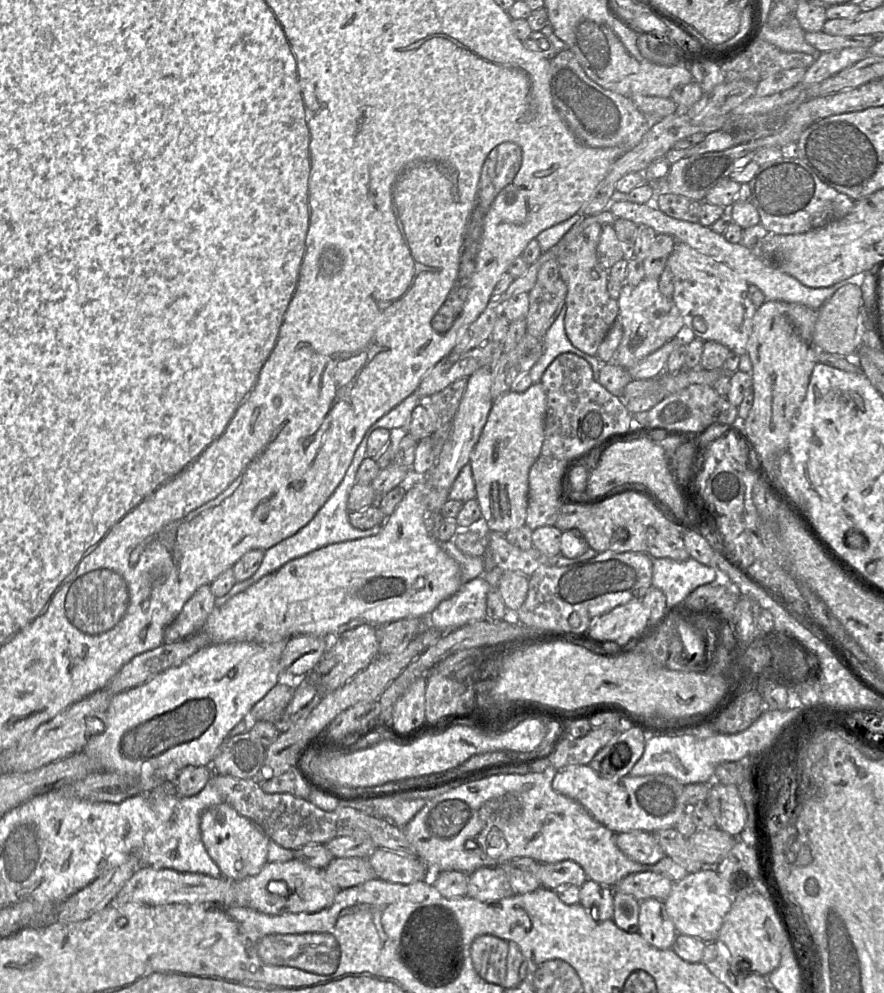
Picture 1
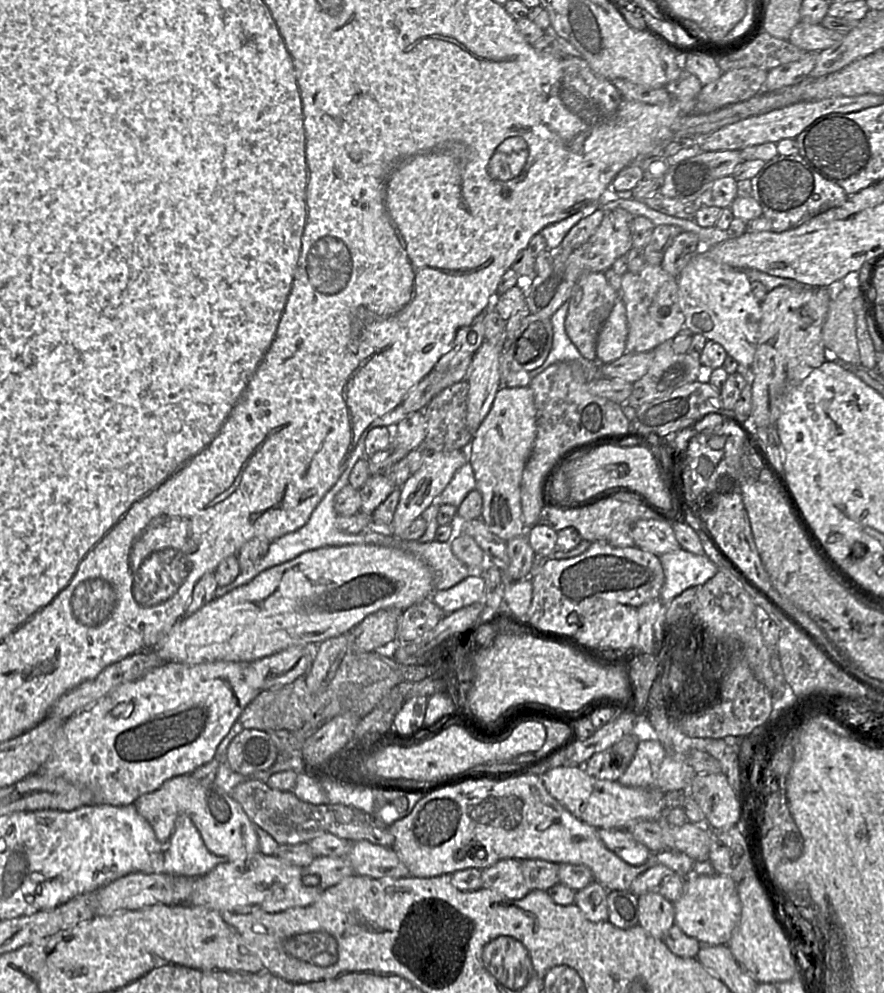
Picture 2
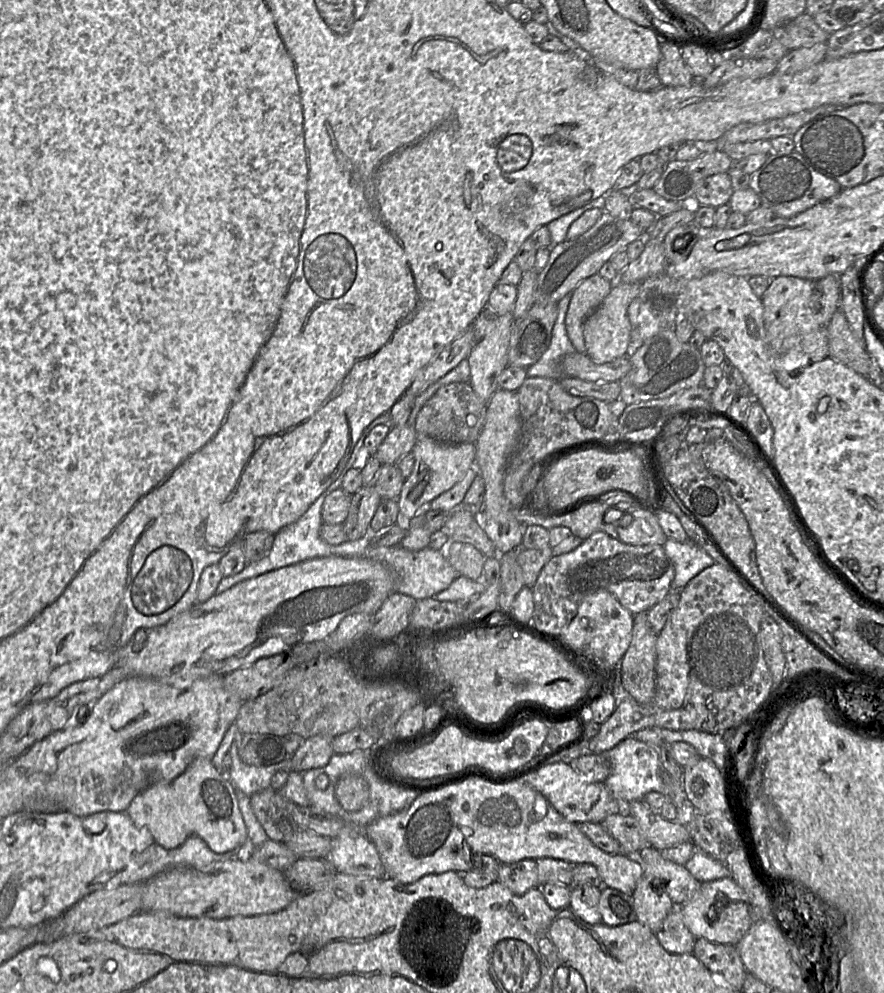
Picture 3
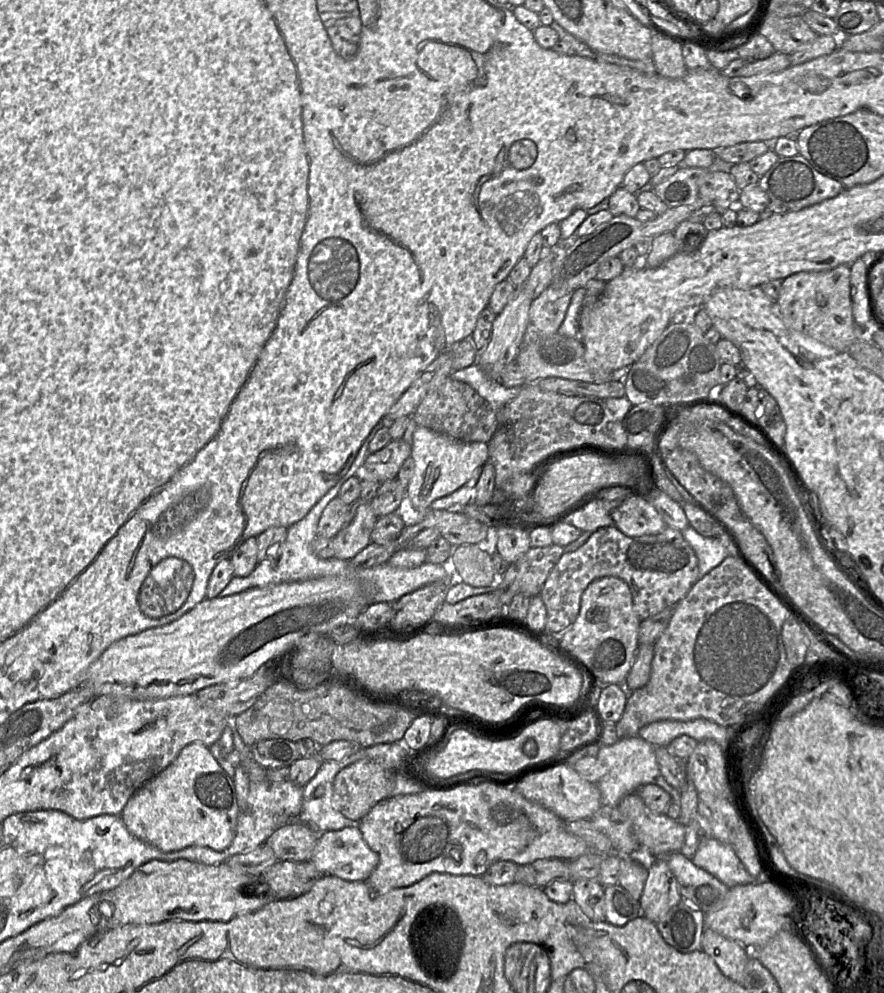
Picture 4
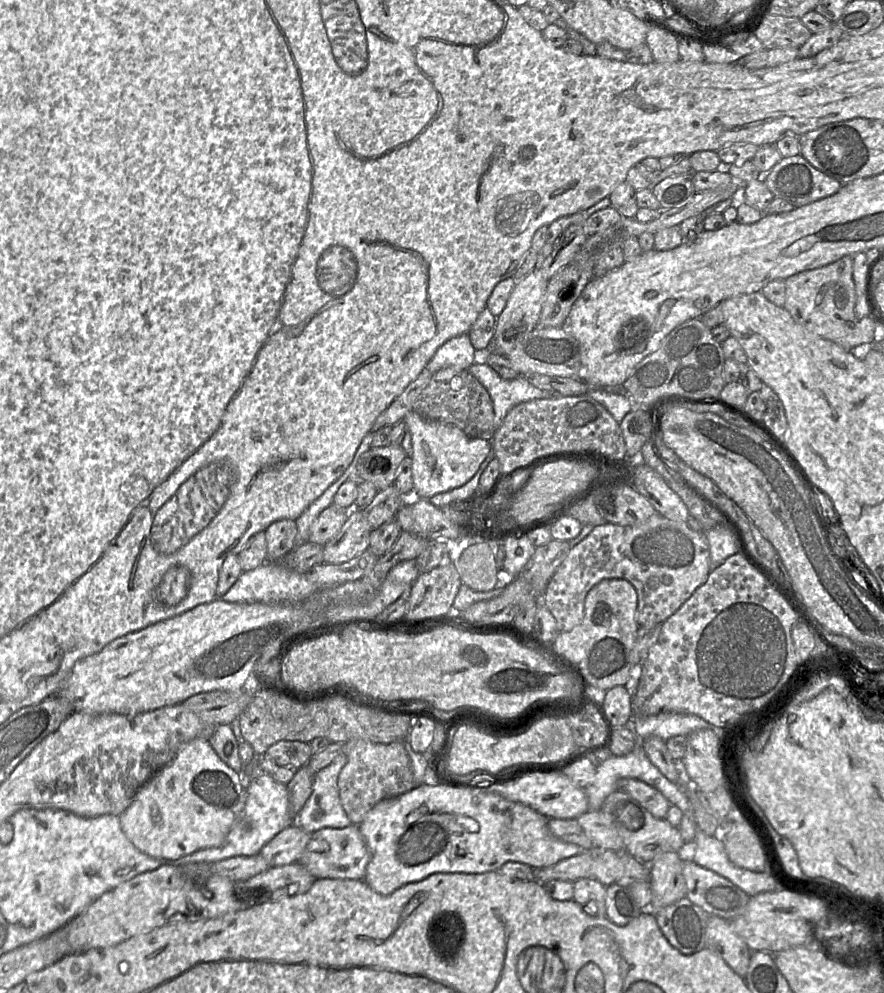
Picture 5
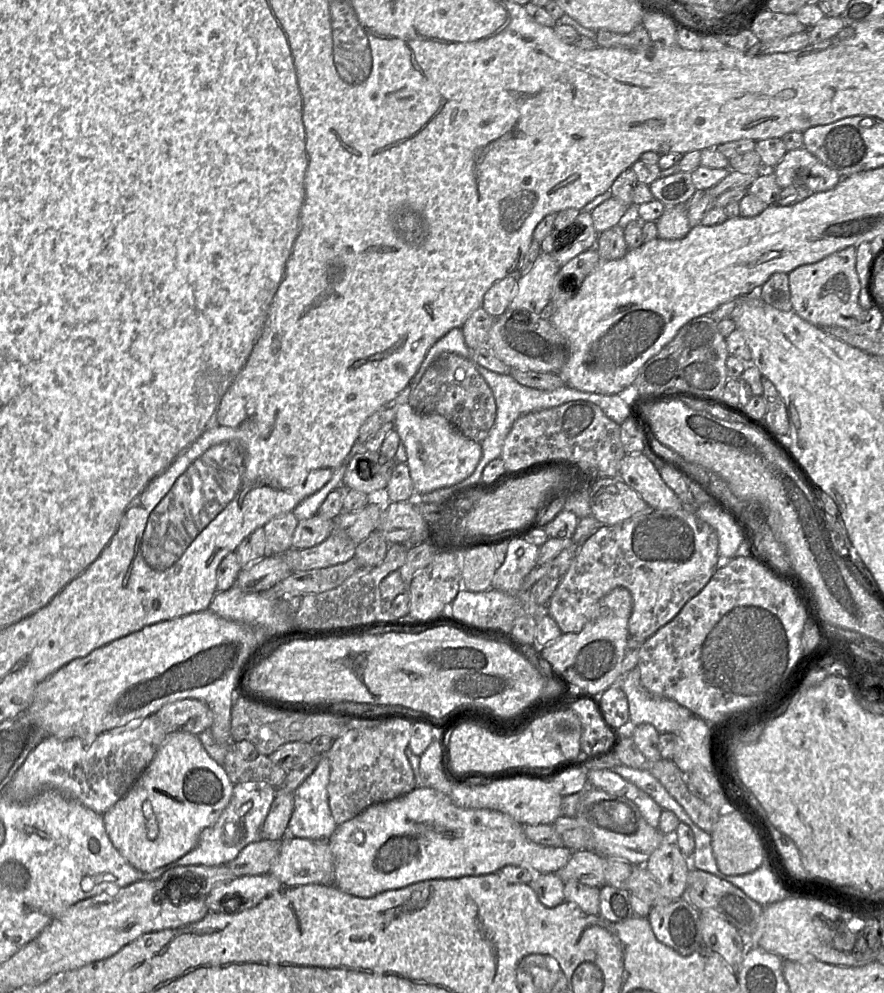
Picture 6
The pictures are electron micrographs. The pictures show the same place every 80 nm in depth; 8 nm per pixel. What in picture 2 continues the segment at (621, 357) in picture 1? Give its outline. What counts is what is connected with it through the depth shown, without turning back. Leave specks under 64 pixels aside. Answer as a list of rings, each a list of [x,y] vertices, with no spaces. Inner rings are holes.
[[[645,264],[641,271],[627,271],[621,276],[619,298],[626,308],[628,336],[625,353],[636,354],[653,351],[658,345],[673,338],[683,329],[685,316],[681,310],[677,278],[667,273],[661,265]]]

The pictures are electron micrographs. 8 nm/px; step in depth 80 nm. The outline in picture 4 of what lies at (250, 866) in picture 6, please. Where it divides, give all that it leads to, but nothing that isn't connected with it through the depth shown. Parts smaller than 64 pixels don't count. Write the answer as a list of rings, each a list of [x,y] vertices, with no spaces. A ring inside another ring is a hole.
[[[290,822],[270,835],[265,843],[273,850],[278,861],[303,862],[310,860],[320,834],[301,822]]]

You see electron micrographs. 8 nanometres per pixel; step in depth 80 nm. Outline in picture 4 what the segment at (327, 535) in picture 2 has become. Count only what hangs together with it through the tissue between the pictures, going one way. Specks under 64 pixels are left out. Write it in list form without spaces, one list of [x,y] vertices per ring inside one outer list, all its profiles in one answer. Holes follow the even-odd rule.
[[[346,473],[318,500],[302,519],[287,528],[286,540],[281,546],[280,553],[277,557],[259,561],[255,569],[247,576],[234,576],[219,596],[230,596],[251,588],[298,582],[325,576],[339,576],[350,580],[356,580],[356,570],[366,568],[357,567],[353,565],[350,560],[341,560],[335,557],[323,559],[315,555],[312,550],[312,543],[317,537],[319,518],[327,504],[337,496],[342,484],[347,479],[348,474]]]

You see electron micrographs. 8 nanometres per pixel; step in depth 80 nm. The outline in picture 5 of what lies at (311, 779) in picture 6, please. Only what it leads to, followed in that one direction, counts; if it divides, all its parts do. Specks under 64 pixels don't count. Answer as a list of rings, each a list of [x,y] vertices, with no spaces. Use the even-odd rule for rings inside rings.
[[[342,754],[314,776],[311,794],[302,809],[293,815],[293,824],[312,834],[323,828],[341,829],[352,824],[340,803],[337,779],[347,763]]]

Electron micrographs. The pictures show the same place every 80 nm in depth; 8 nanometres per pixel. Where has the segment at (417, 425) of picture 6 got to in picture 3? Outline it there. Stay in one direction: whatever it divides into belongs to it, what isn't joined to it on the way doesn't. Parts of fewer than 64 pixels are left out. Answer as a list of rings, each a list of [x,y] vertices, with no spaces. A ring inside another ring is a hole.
[[[417,435],[411,452],[414,455],[414,467],[405,479],[398,497],[399,520],[411,519],[417,512],[428,510],[429,502],[462,480],[475,465],[475,443],[446,444],[431,437]]]

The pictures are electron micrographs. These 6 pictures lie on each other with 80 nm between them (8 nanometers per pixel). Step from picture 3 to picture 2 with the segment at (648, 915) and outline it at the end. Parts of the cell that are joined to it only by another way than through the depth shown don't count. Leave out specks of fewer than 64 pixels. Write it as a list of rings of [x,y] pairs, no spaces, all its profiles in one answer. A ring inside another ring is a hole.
[[[660,894],[638,896],[638,925],[648,934],[663,939],[674,923],[674,904]]]

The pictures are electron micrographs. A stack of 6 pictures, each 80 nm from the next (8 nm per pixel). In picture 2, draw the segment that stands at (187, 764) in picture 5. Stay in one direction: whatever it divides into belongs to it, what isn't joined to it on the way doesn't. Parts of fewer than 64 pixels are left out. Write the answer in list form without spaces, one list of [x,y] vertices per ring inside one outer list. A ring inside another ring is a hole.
[[[191,774],[176,776],[165,781],[158,789],[141,795],[133,804],[162,842],[172,835],[177,817],[185,814],[193,821],[205,846],[213,854],[222,856],[229,862],[245,864],[259,852],[254,823],[242,806],[214,782],[202,783]]]

